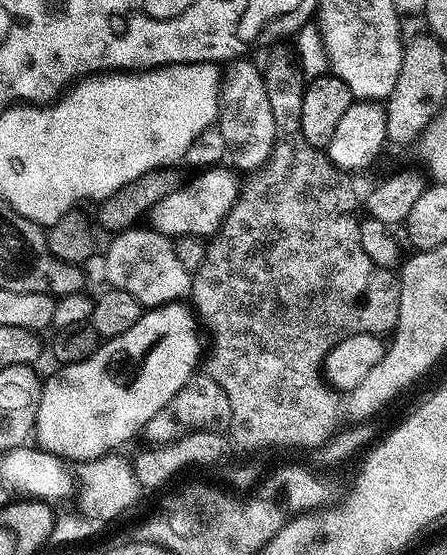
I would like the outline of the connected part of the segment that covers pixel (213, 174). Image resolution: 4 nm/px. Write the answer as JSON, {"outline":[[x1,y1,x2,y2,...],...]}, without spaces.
{"outline":[[215,167,201,170,195,177,198,178,188,182,187,185,186,182,179,184,178,188,172,190,164,199,160,199,154,206,152,225,159,233,165,233,171,239,183,235,209,239,217,233,232,202,240,192,239,174,226,167]]}

